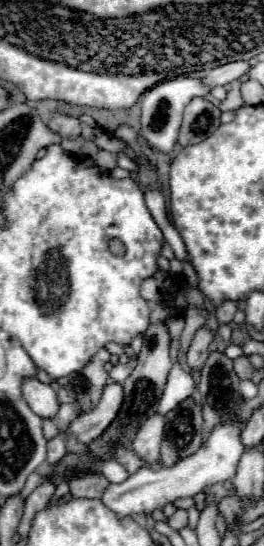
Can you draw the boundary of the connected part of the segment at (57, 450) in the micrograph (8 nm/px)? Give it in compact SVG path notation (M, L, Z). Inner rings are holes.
M64 434L54 436L52 440L48 440L48 464L58 464L66 454L66 444L64 444Z

